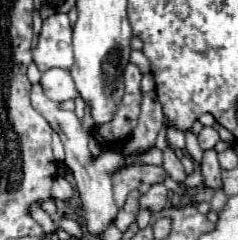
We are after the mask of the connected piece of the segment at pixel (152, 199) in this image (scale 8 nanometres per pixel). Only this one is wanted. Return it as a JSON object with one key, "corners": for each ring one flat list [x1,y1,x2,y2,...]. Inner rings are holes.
{"corners":[[154,184,140,200,140,208,148,208,150,212,158,212,166,206,168,202,168,190,164,188,164,184]]}

